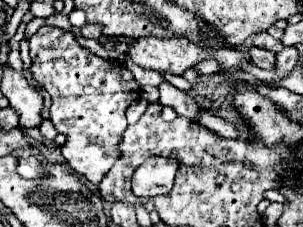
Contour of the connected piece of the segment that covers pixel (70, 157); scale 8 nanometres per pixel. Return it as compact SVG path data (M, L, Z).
M40 27L28 41L32 57L30 71L52 99L50 121L68 139L62 145L62 155L74 173L98 185L120 159L118 147L128 127L124 113L140 97L140 87L124 65L94 55L78 43L74 33L58 27Z

